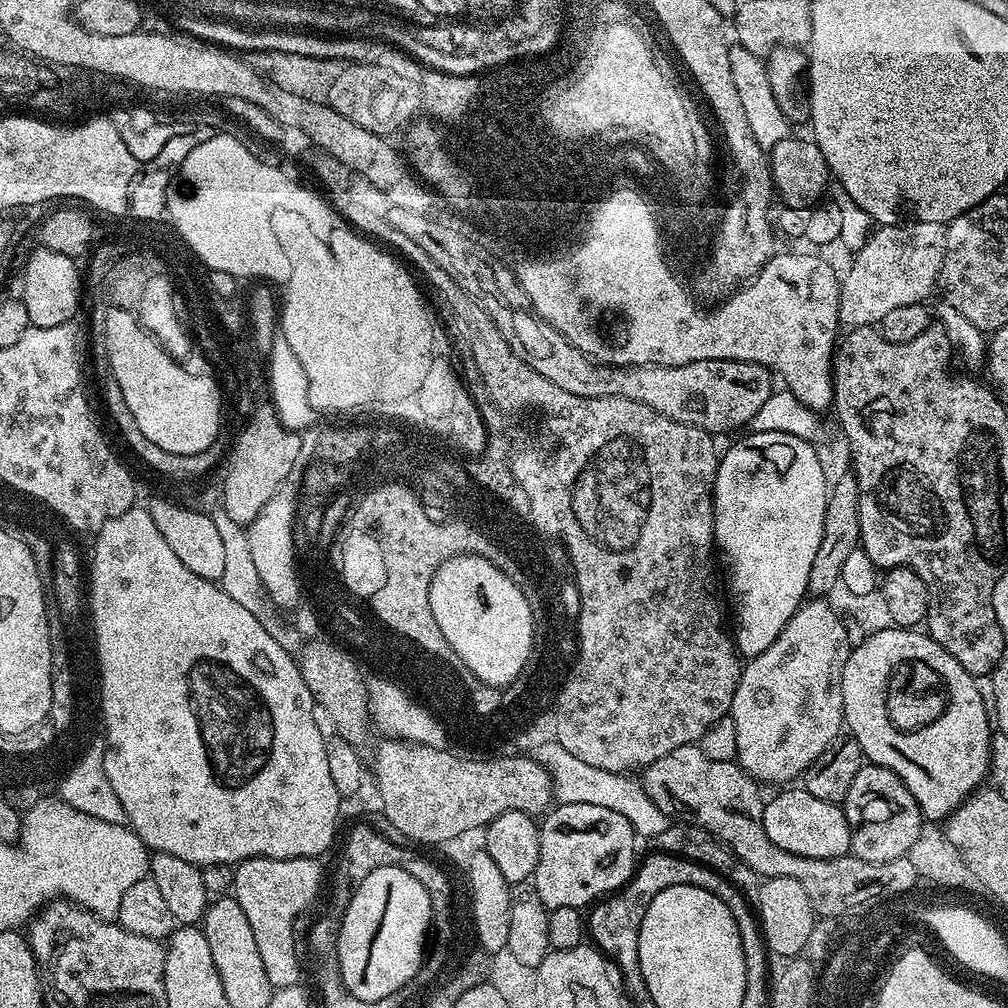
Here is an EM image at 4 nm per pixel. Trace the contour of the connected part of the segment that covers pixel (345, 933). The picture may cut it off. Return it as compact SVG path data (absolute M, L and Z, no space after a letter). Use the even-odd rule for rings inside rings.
M391 864L374 870L374 874L366 874L362 882L352 891L349 905L345 907L345 916L340 922L338 934L338 966L341 968L342 982L355 998L374 1002L387 995L394 994L400 987L405 987L415 978L420 965L426 957L426 945L432 923L432 907L430 894L411 876L403 866Z

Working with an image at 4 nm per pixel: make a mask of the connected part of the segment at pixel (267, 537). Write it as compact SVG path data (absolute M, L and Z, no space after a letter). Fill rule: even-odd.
M283 484L262 506L258 518L247 525L246 533L250 544L250 554L254 558L254 567L262 578L262 586L266 586L266 594L281 610L295 609L302 600L302 580L298 575L298 551L292 537L296 519L293 517L293 487Z

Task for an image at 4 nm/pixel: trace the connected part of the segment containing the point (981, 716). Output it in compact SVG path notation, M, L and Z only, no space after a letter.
M895 626L887 627L882 629L881 632L874 633L873 636L872 633L865 635L864 639L849 651L848 661L842 670L844 722L847 731L852 731L849 732L851 739L856 740L858 746L862 746L865 757L871 763L898 774L898 778L904 783L906 790L910 790L910 794L914 794L914 802L918 802L921 817L925 821L937 820L937 822L940 822L954 812L966 797L977 791L989 775L988 759L992 757L992 733L994 731L994 724L990 719L990 708L987 703L984 705L984 696L980 693L979 686L976 685L979 684L977 677L971 676L966 670L962 670L962 662L958 662L958 658L954 658L954 654L942 650L942 646L938 646L938 642L934 642L934 638L929 636L927 631L897 628Z

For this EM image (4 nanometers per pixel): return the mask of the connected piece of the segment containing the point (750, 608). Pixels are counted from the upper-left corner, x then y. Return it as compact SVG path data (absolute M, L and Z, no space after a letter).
M777 428L774 431L752 432L748 437L738 441L722 452L716 465L716 480L712 483L712 517L716 540L722 550L727 550L733 560L733 573L726 580L726 588L732 591L732 604L736 607L736 632L734 628L734 643L741 657L751 658L762 654L782 634L786 622L790 622L793 614L800 609L809 595L810 566L814 566L814 554L818 554L818 542L822 542L822 526L826 518L826 502L830 495L830 476L824 473L824 464L816 453L816 447L811 441L790 435Z

